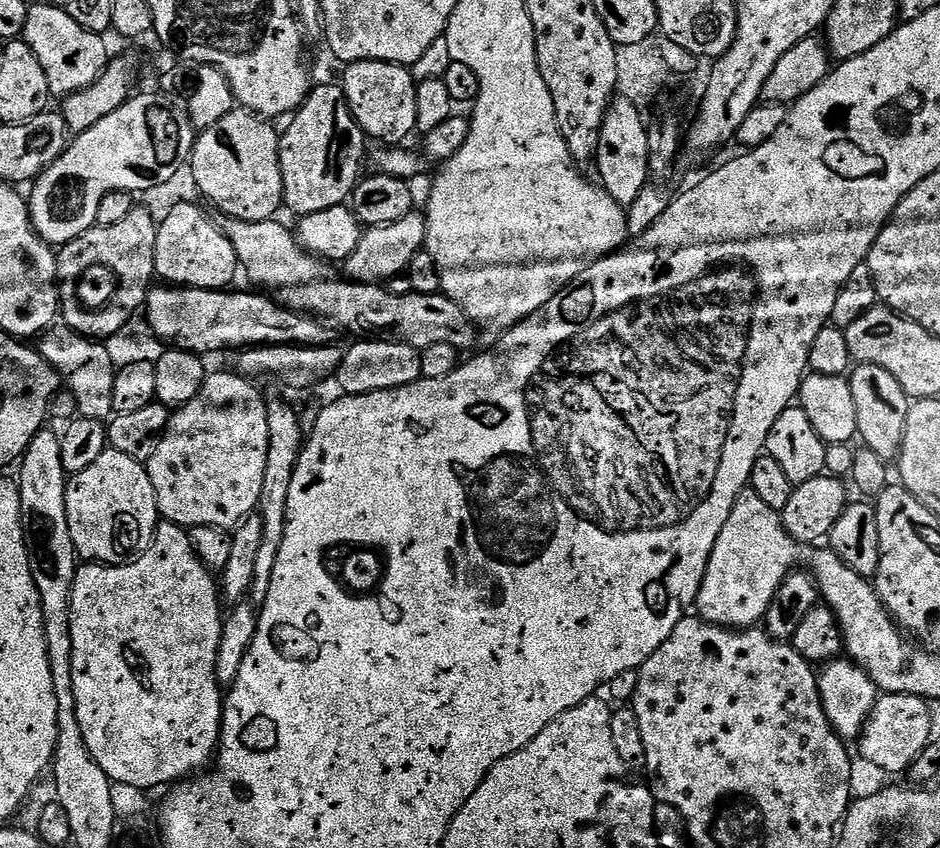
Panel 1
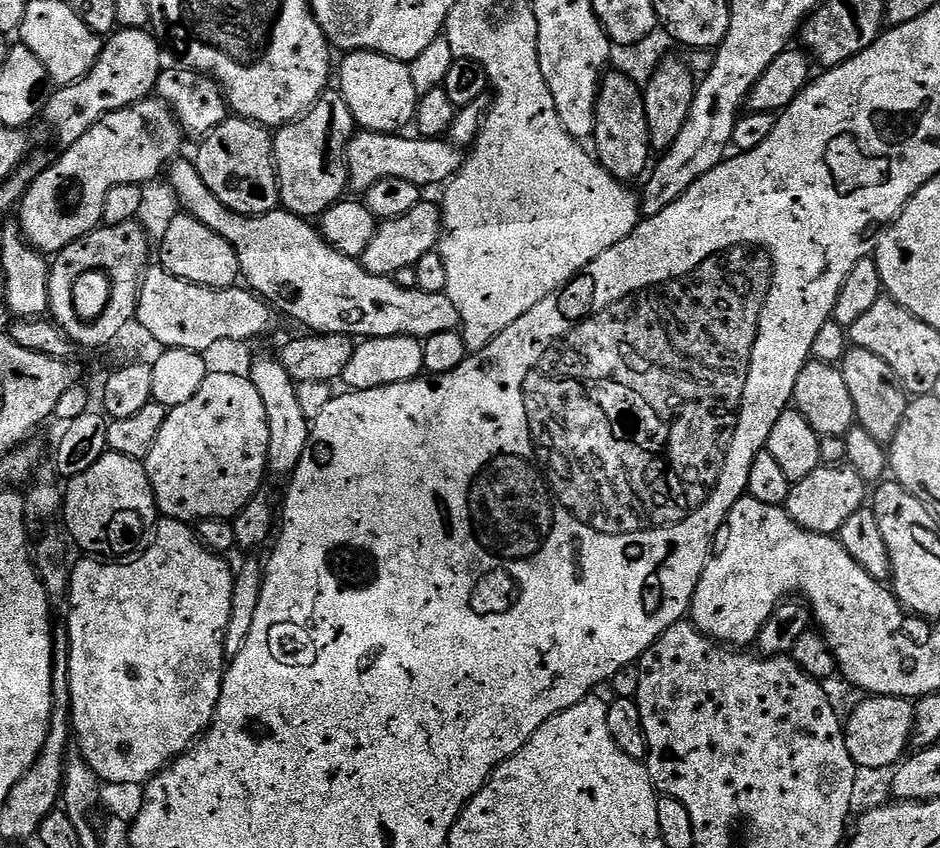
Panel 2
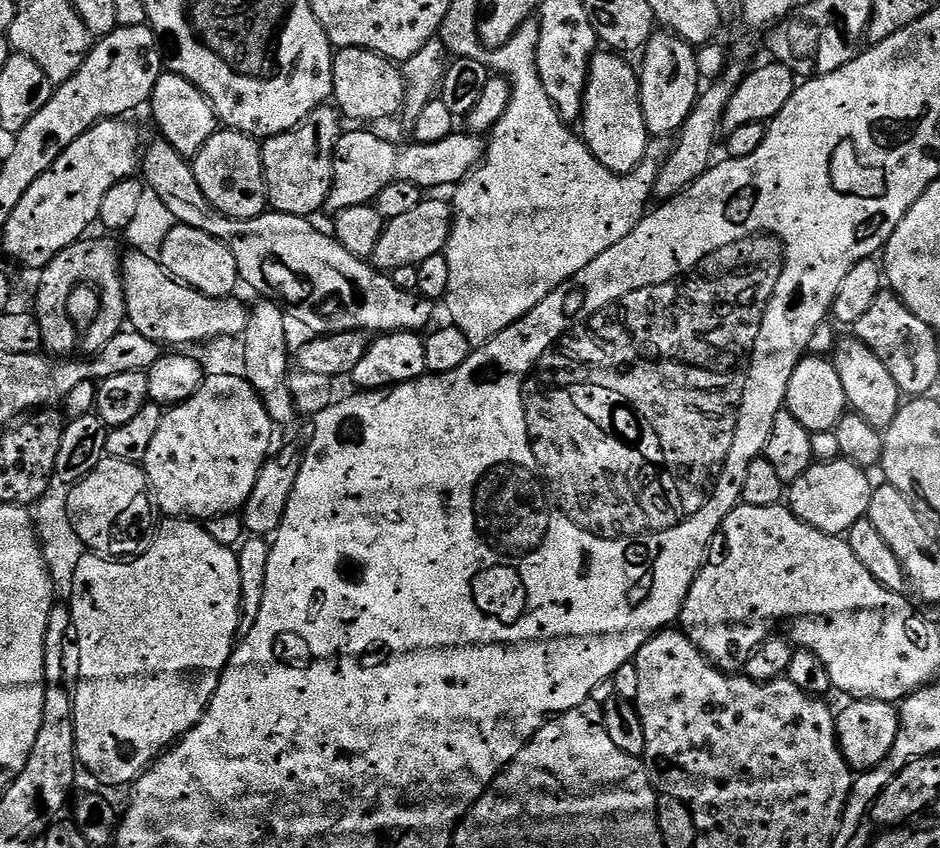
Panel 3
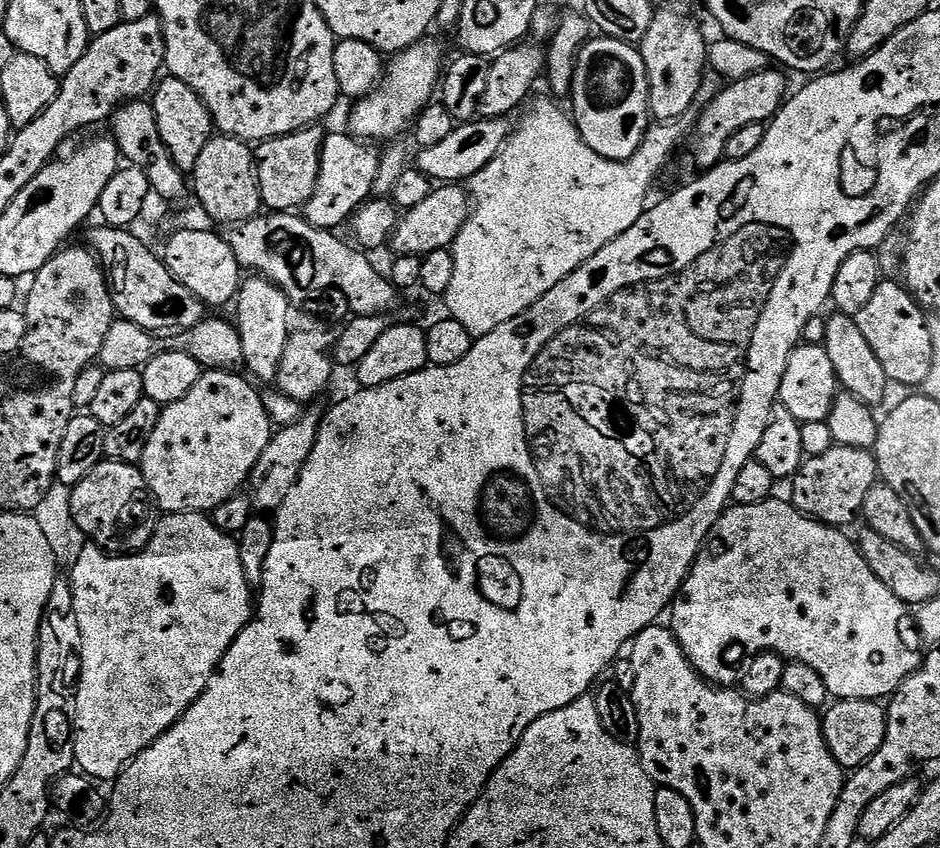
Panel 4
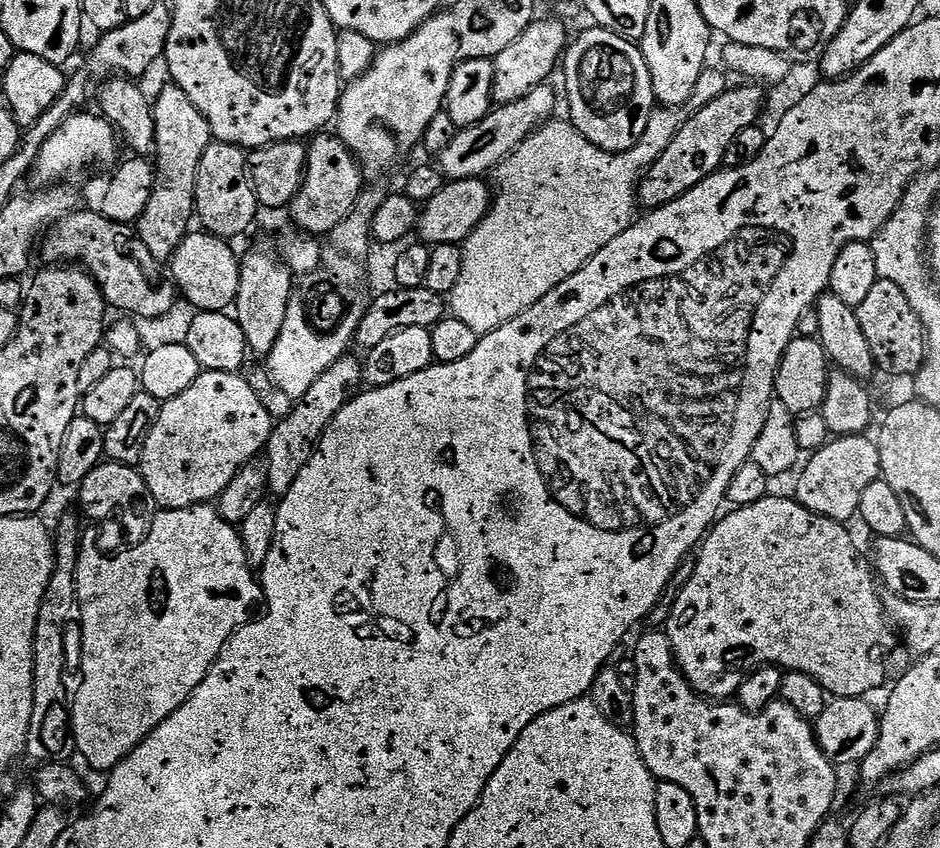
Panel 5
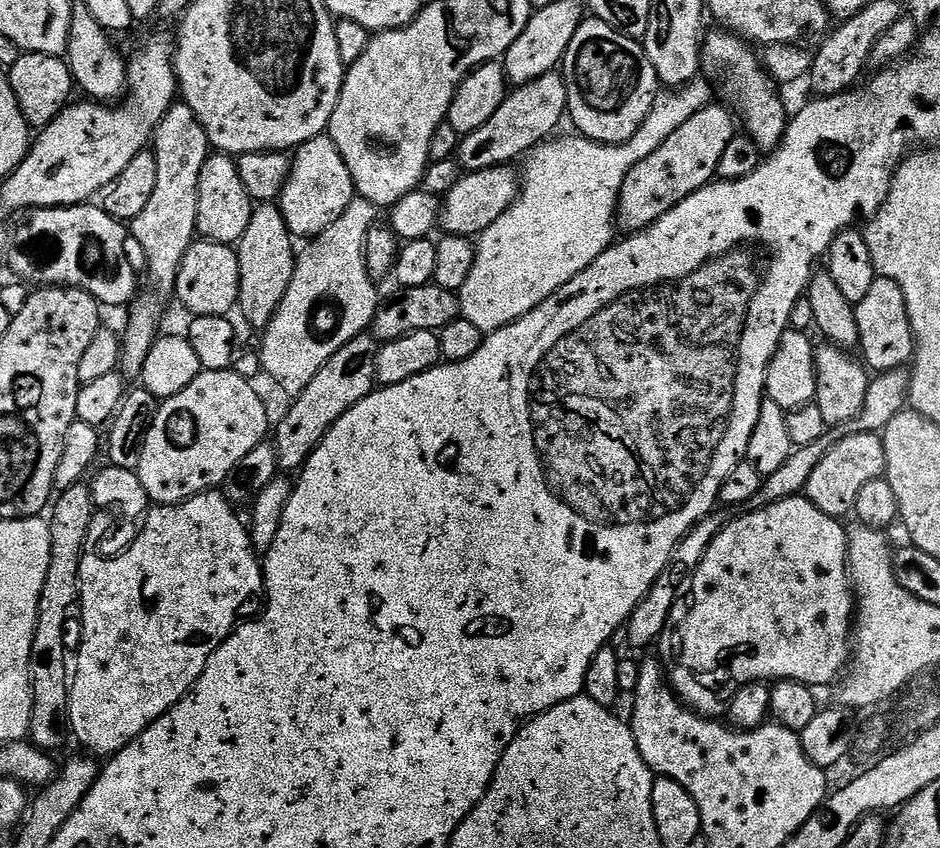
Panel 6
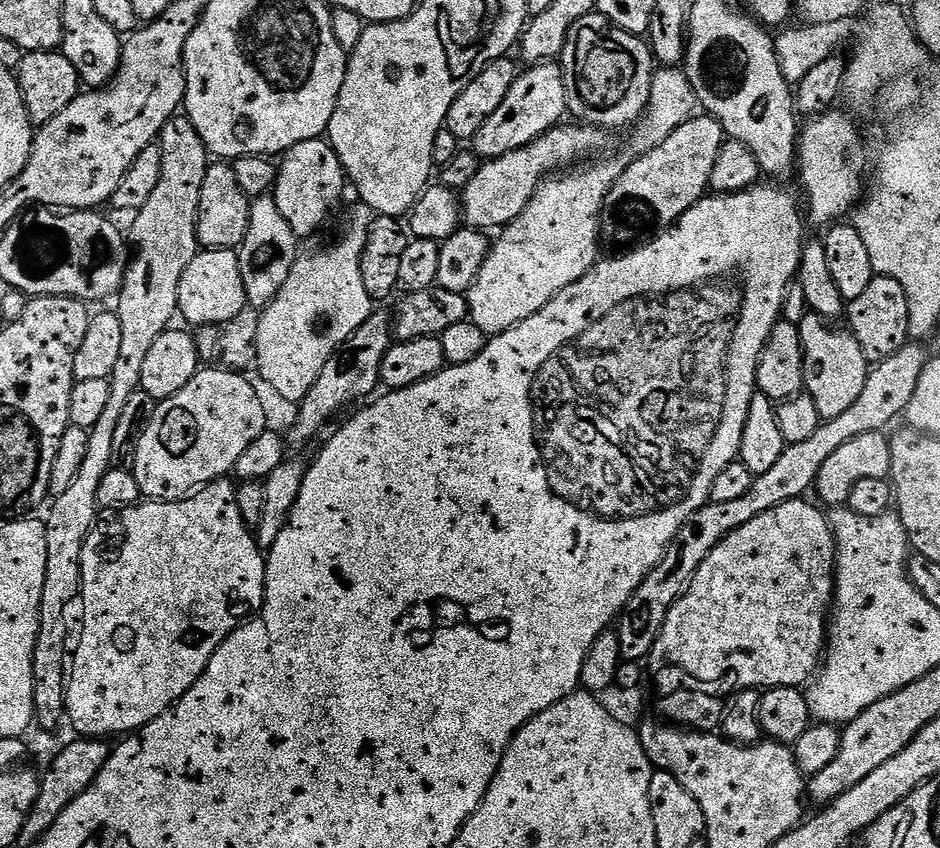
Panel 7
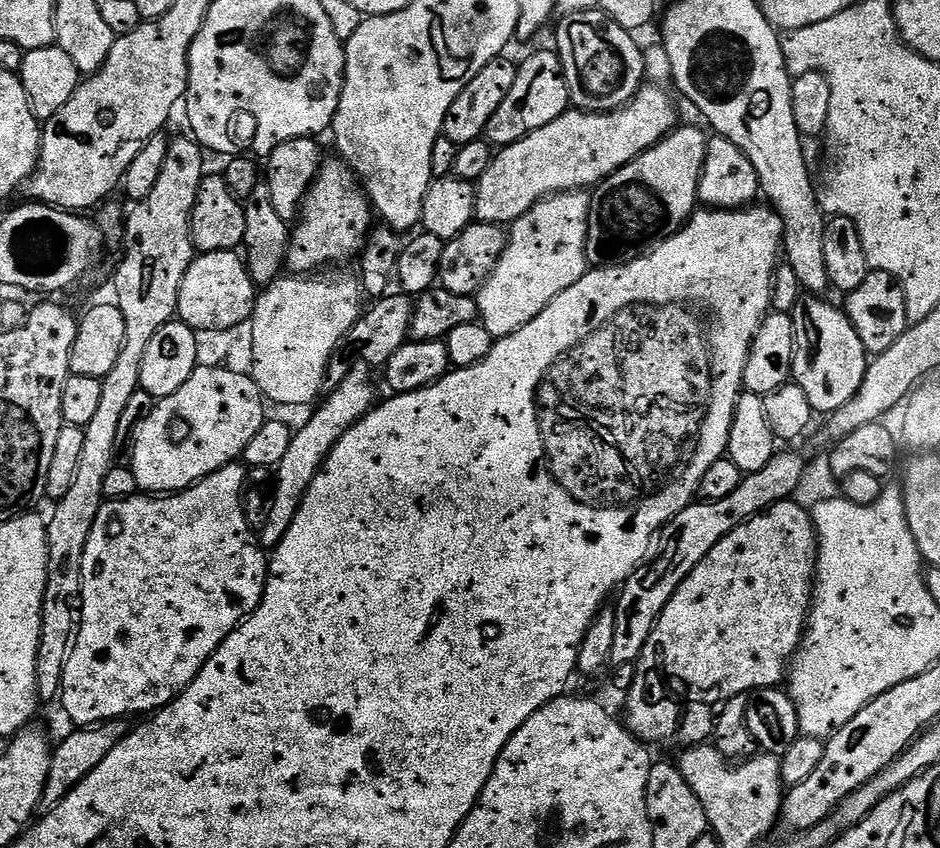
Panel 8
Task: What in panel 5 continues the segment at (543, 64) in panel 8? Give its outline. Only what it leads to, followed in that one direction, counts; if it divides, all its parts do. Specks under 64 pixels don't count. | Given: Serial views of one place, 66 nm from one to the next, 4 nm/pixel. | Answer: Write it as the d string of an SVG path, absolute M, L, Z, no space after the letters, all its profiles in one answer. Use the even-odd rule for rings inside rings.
M540 84L526 98L493 107L482 122L457 131L454 142L446 146L438 157L438 167L449 181L475 180L487 177L502 161L514 151L529 134L553 119L556 108L556 92L548 84Z

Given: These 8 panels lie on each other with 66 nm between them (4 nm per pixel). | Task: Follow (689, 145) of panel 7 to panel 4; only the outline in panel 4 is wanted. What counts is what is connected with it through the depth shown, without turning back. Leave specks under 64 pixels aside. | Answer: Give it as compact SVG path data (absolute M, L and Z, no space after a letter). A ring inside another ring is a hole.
M765 70L741 80L731 81L721 88L720 93L701 111L694 135L690 140L692 156L696 159L700 170L715 168L724 160L726 142L730 142L730 137L738 130L742 130L742 126L764 124L771 121L772 117L779 112L789 95L790 87L788 88L788 80L783 76L785 75L783 71L780 71L781 73L772 71Z

